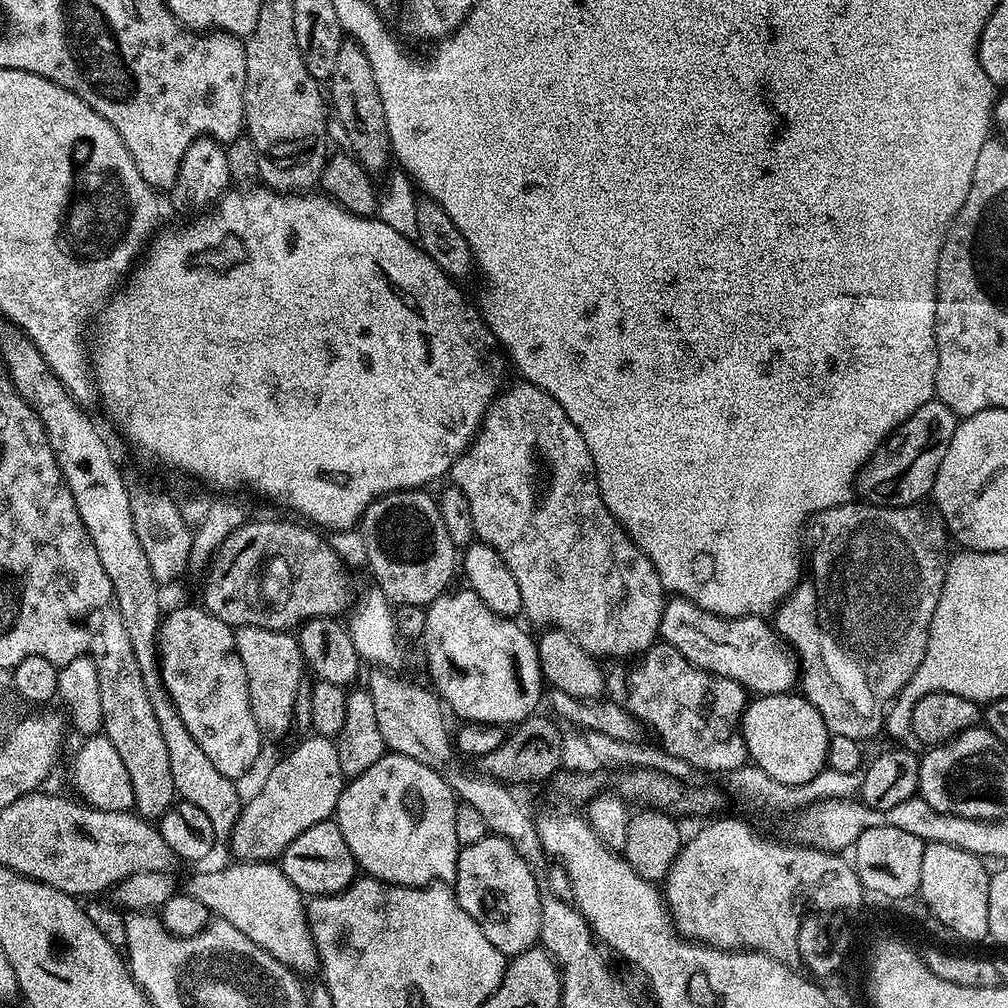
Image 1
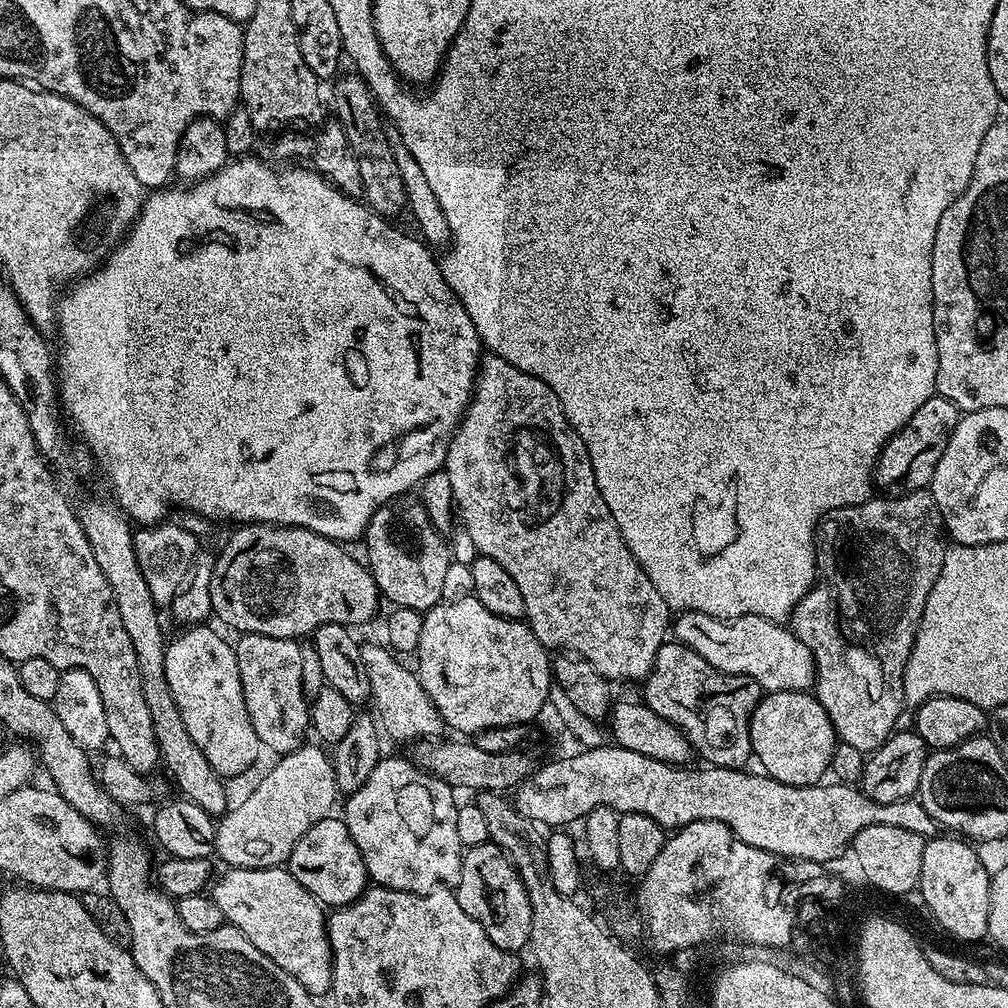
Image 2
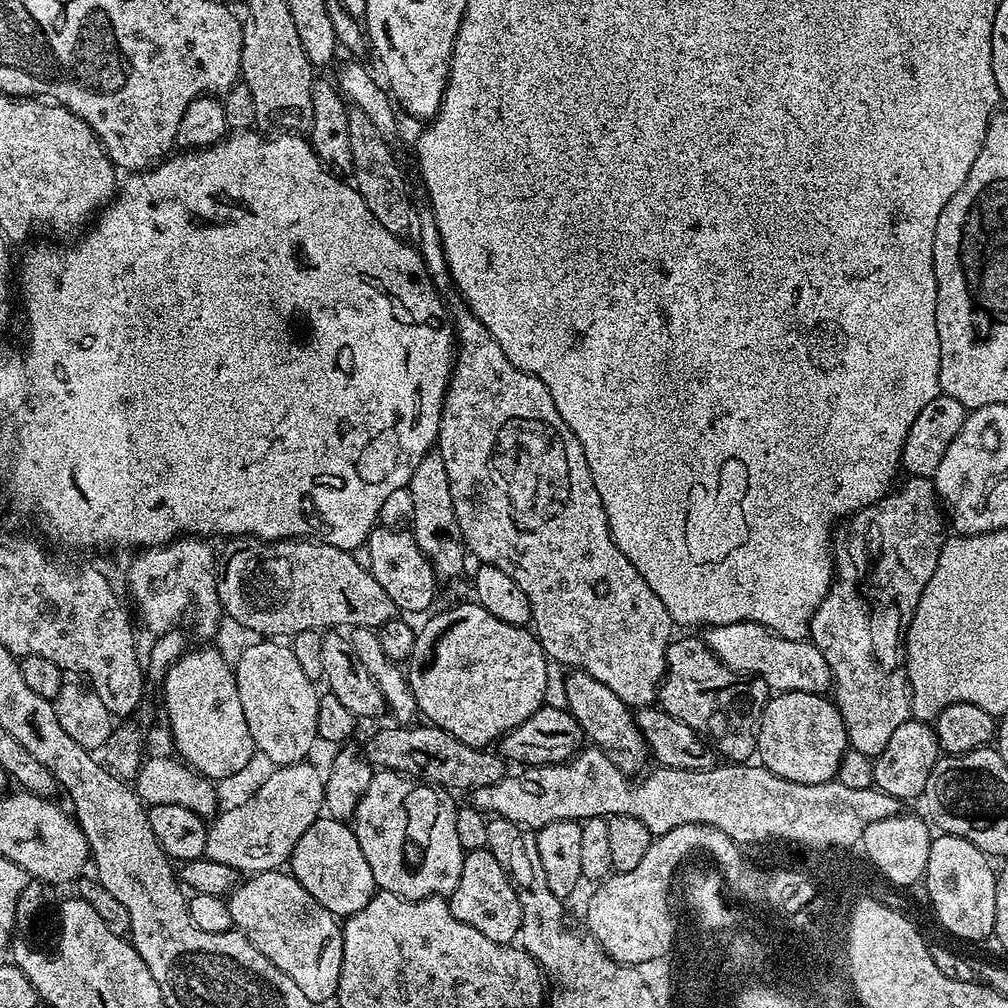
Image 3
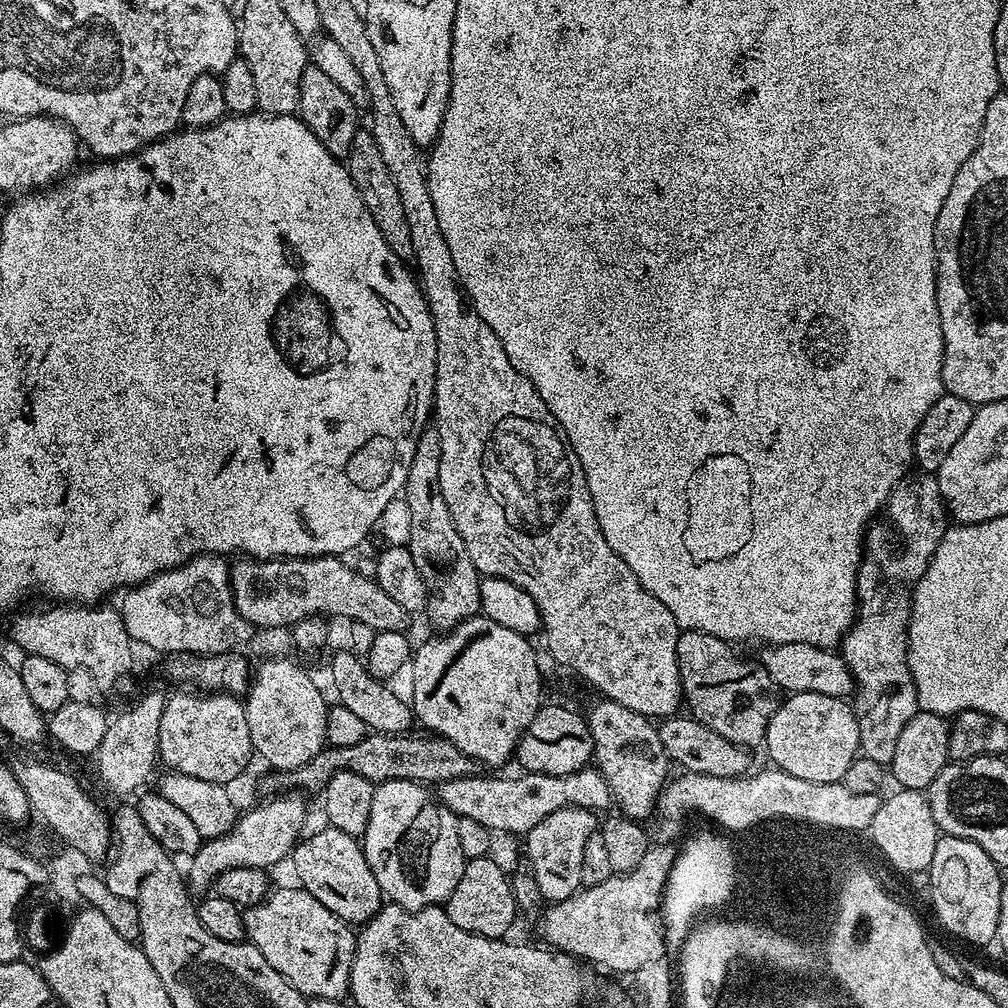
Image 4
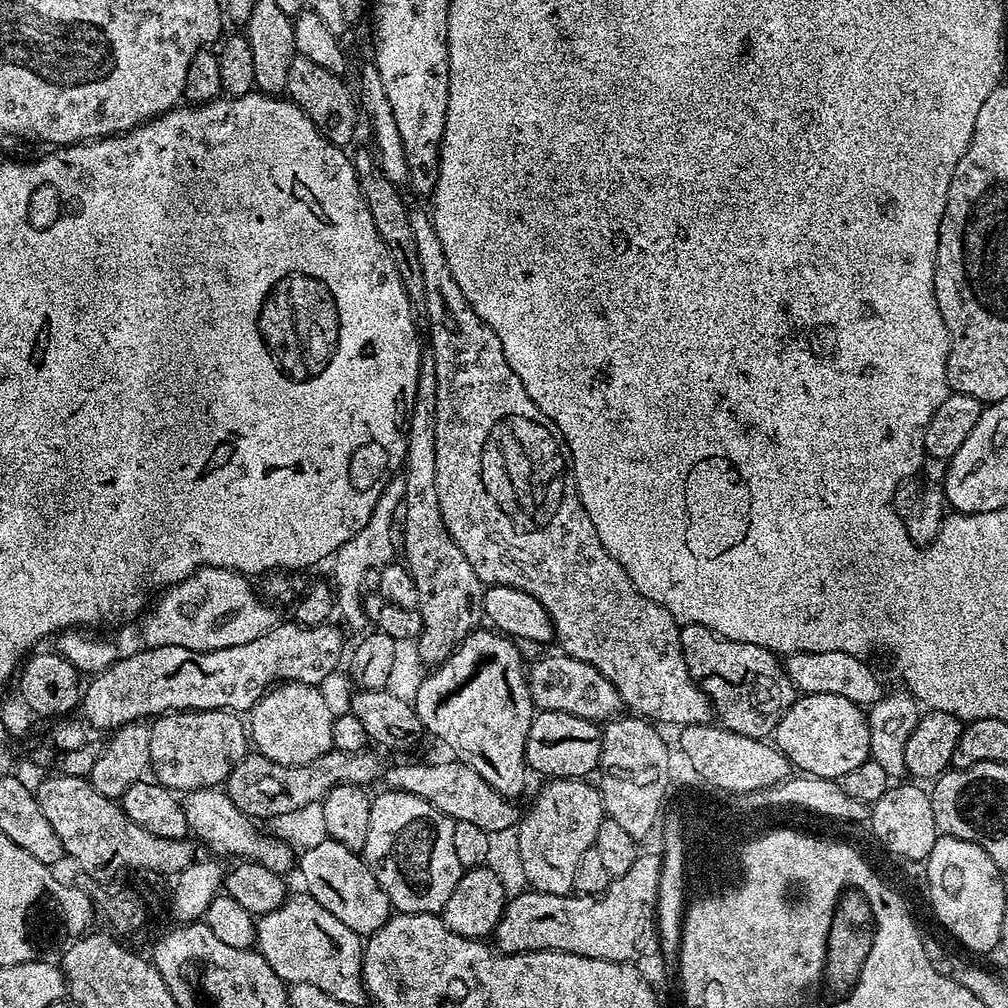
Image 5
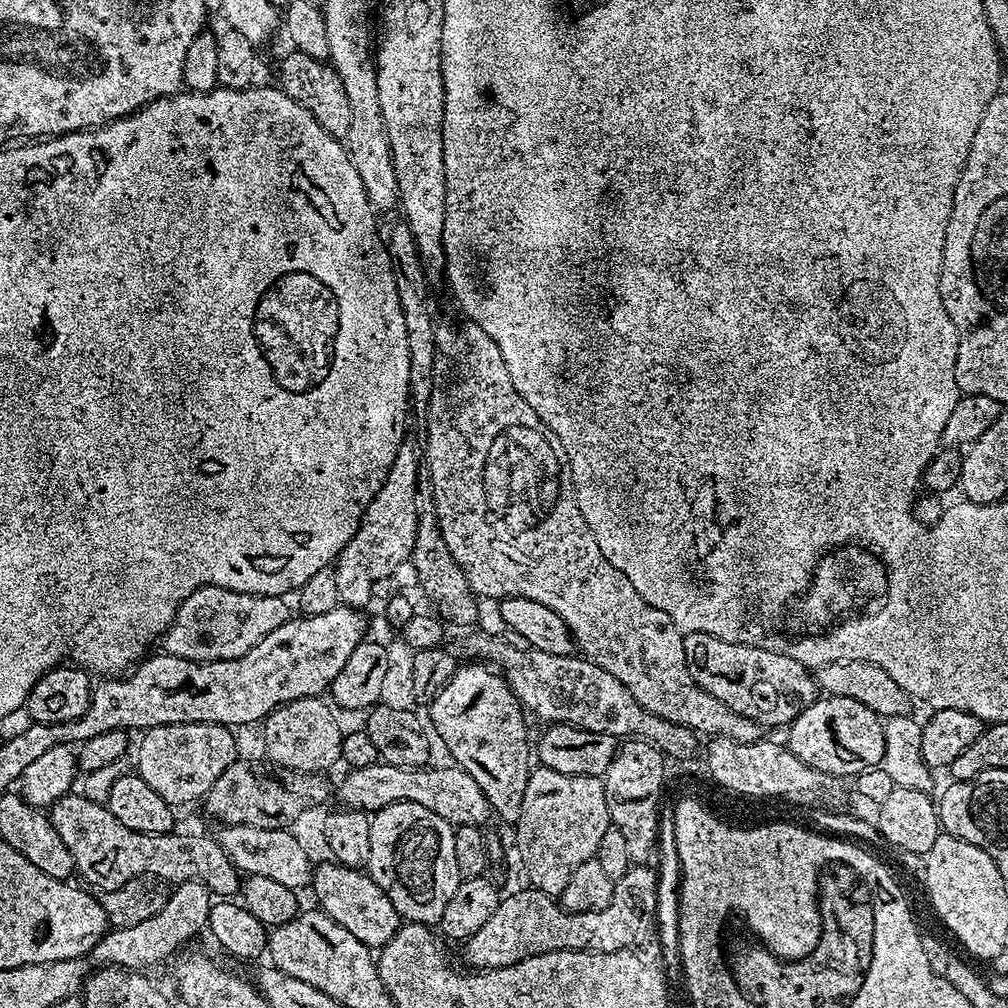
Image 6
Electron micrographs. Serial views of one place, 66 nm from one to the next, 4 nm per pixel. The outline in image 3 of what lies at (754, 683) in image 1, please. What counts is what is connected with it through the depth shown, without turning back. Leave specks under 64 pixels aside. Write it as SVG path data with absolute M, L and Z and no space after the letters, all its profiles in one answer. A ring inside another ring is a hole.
M740 622L718 628L709 627L702 639L727 668L736 672L747 672L759 676L768 683L773 693L781 692L819 692L827 693L833 687L832 671L826 658L807 639L787 640L768 631L760 624Z

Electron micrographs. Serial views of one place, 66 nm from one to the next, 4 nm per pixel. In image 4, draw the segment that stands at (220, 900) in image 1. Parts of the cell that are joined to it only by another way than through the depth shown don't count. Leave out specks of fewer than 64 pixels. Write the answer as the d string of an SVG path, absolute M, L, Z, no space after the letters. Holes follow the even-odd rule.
M280 888L269 891L268 899L252 908L243 909L244 934L252 944L306 998L331 1000L349 995L350 970L356 953L353 929L338 919L314 894L305 888Z

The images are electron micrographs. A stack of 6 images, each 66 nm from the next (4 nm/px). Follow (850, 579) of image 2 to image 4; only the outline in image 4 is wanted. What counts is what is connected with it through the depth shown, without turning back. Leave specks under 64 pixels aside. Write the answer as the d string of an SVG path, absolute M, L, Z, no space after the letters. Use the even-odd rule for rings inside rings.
M917 471L899 480L888 496L887 512L888 520L896 531L896 548L888 549L886 545L872 539L867 541L867 551L863 553L860 569L856 571L856 622L849 628L848 635L842 641L842 655L852 671L854 681L854 711L860 731L860 752L866 758L874 758L874 762L885 766L891 765L894 746L898 746L898 737L902 735L906 722L910 722L910 718L914 718L918 710L916 687L908 665L908 620L912 617L910 586L920 583L932 556L946 538L947 532L944 531L947 530L948 524L950 525L940 487L935 475L930 472Z

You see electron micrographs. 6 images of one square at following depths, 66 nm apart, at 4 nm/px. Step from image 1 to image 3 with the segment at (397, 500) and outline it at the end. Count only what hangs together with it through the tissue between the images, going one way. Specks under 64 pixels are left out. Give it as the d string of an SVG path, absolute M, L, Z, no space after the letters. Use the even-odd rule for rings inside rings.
M377 526L368 535L366 547L370 552L371 572L378 586L390 594L390 602L401 613L424 612L427 613L436 600L436 584L438 577L431 562L422 554L418 542L412 537L411 531L399 532L396 528L383 528Z

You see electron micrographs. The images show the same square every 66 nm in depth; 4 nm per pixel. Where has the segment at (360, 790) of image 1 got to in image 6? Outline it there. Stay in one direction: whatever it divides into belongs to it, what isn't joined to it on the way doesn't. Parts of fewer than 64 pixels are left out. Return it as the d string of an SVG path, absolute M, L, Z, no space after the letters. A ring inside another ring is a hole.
M410 802L386 806L371 817L370 858L366 869L372 881L394 902L405 921L439 925L446 902L454 898L462 879L454 862L454 828L434 810Z

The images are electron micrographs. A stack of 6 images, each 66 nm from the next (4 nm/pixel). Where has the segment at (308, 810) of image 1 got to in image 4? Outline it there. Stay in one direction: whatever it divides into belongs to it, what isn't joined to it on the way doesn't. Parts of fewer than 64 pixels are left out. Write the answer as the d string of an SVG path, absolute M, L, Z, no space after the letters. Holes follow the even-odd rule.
M276 794L273 800L268 800L263 804L263 802L257 803L255 807L249 808L248 811L245 811L243 815L237 819L236 824L234 827L228 831L225 836L219 836L218 838L214 838L213 840L204 840L203 843L200 845L200 849L198 849L192 857L187 861L188 864L188 872L186 868L186 884L189 889L193 893L200 892L199 894L204 894L209 891L215 885L216 876L218 874L222 874L222 870L234 870L234 866L250 866L253 864L256 868L262 868L265 870L271 869L271 864L276 864L279 862L280 859L287 857L289 853L291 853L292 849L296 847L298 841L301 839L302 831L300 832L300 827L304 824L304 800L305 797L300 794Z

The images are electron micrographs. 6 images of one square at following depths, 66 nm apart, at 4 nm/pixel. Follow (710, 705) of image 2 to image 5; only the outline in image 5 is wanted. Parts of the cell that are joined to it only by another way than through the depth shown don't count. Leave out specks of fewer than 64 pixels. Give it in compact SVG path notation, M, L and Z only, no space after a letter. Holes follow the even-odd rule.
M685 624L680 629L680 645L682 654L686 658L686 666L692 675L692 681L698 684L709 700L719 723L732 732L749 736L755 740L764 740L771 737L776 731L776 724L784 715L784 711L798 699L798 690L788 677L785 665L778 661L777 653L769 648L754 646L750 642L725 640L715 632L697 624Z

